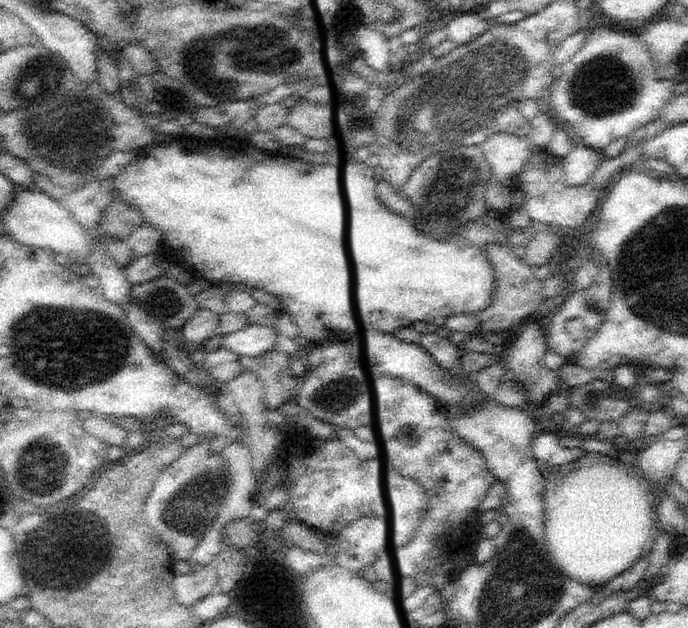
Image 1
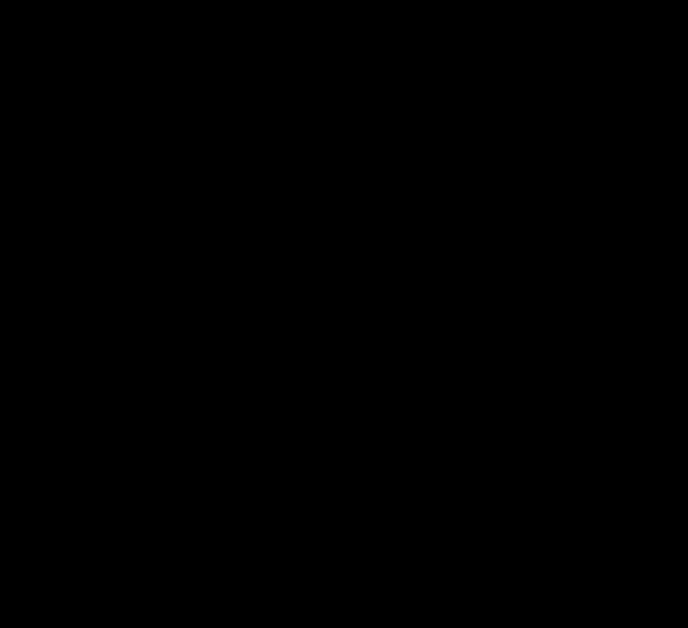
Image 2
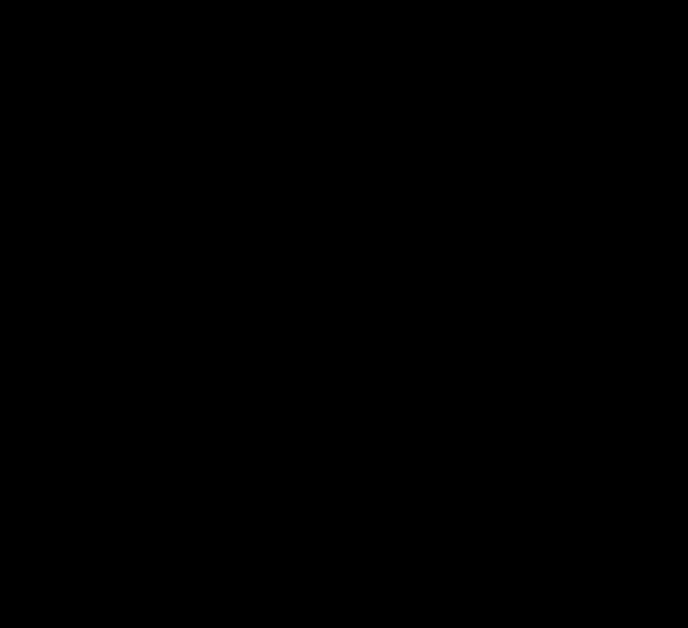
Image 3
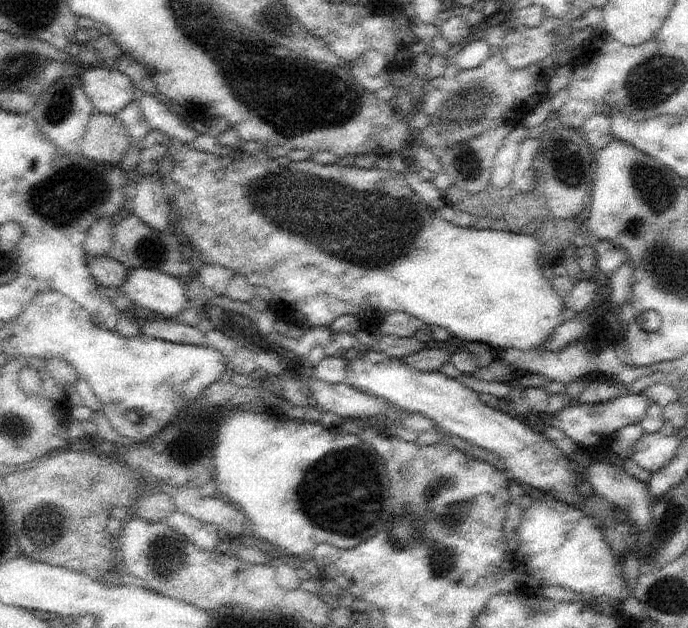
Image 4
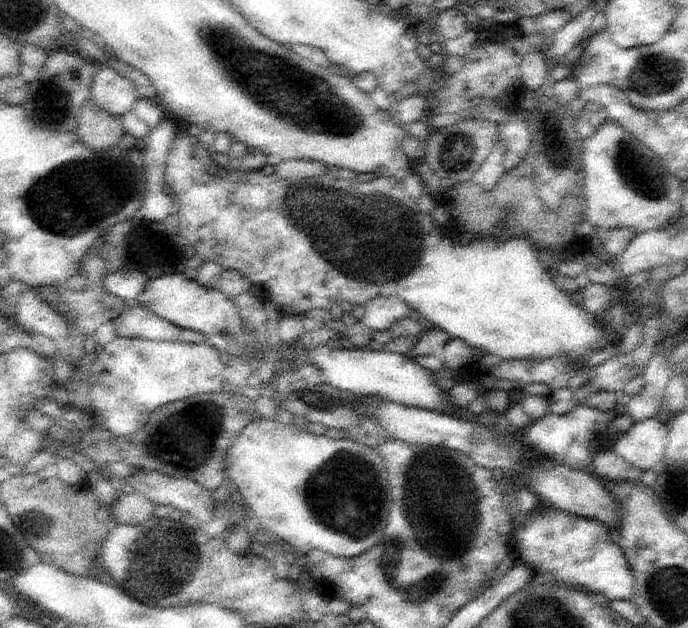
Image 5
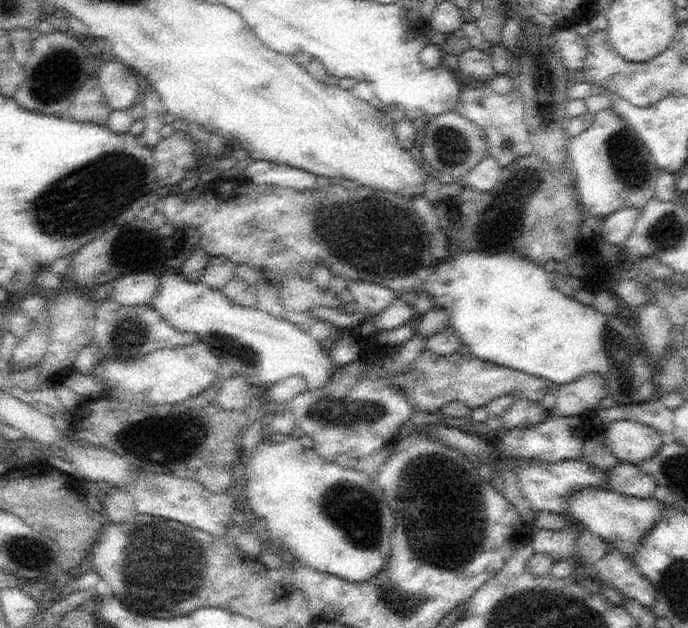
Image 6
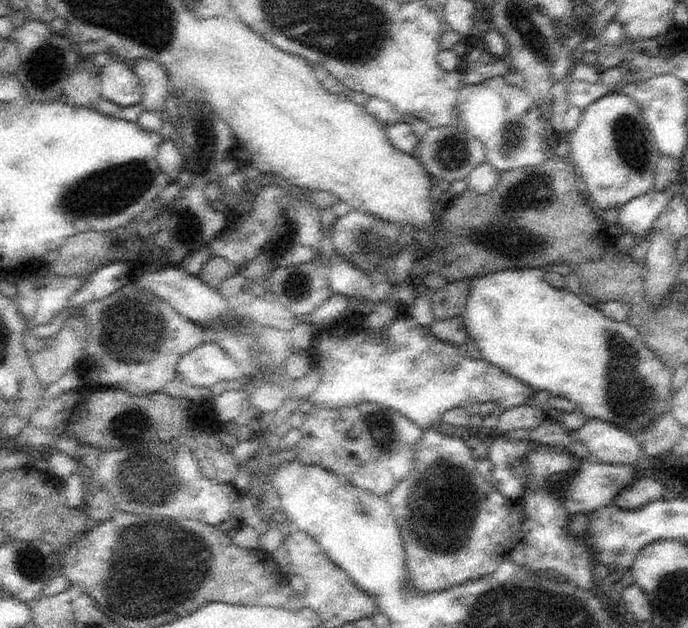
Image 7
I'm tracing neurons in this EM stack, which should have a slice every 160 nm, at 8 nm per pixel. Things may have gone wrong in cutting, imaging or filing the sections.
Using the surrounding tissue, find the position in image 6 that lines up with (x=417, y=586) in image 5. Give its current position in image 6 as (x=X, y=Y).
(x=422, y=592)

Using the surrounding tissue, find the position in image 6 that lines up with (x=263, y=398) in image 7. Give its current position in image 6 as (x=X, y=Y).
(x=260, y=399)

